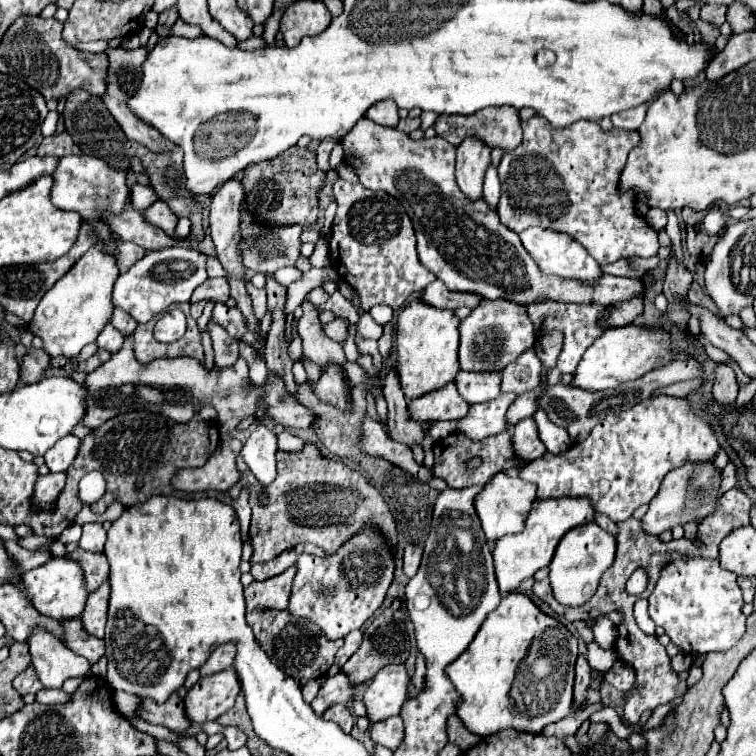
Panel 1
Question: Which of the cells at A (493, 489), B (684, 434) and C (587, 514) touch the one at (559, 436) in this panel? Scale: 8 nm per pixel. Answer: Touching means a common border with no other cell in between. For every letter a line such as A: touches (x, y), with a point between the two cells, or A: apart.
A: apart
B: touches (561, 452)
C: apart

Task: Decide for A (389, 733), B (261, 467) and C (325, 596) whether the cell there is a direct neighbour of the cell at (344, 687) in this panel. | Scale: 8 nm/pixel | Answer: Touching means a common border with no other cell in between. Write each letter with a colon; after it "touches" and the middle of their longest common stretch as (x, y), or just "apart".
A: apart
B: apart
C: apart

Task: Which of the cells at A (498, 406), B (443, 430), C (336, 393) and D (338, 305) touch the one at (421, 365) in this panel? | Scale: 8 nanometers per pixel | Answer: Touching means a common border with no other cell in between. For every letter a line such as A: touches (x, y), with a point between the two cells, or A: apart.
A: apart
B: apart
C: apart
D: apart

